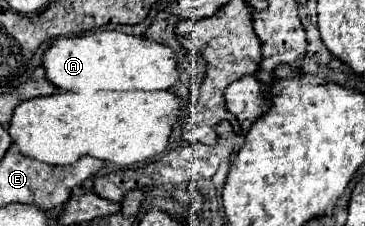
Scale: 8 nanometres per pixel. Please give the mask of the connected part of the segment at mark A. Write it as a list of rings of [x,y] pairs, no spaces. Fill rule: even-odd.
[[[97,29],[81,37],[59,37],[43,55],[47,79],[59,89],[115,89],[115,91],[161,91],[171,89],[179,77],[179,61],[171,47],[119,31]]]

